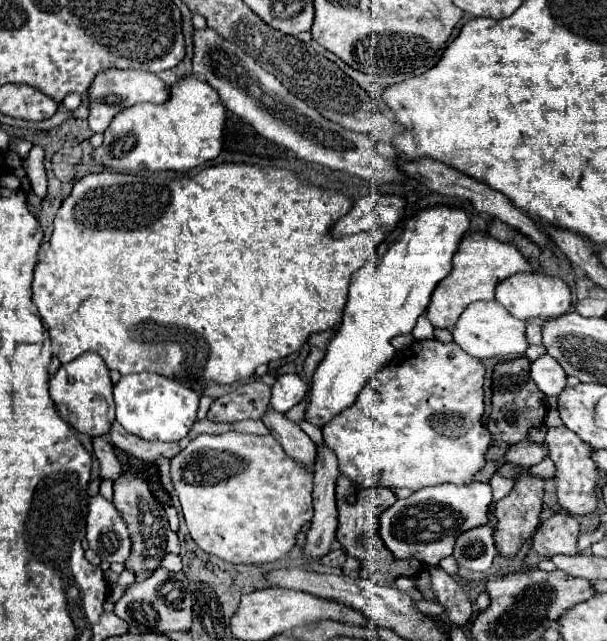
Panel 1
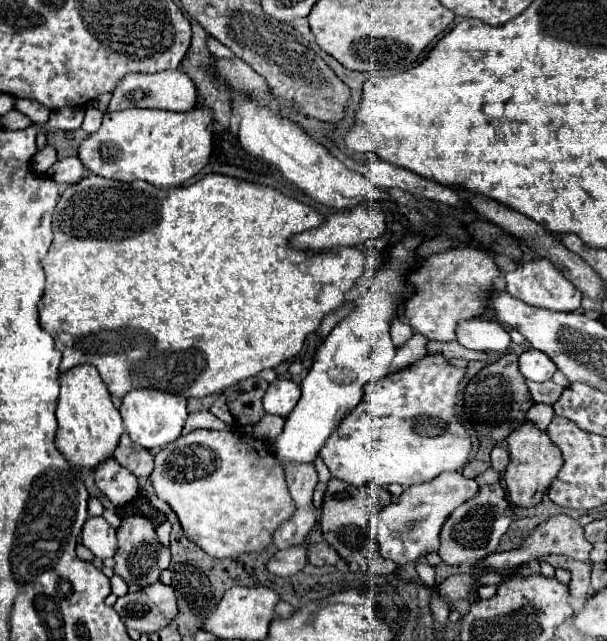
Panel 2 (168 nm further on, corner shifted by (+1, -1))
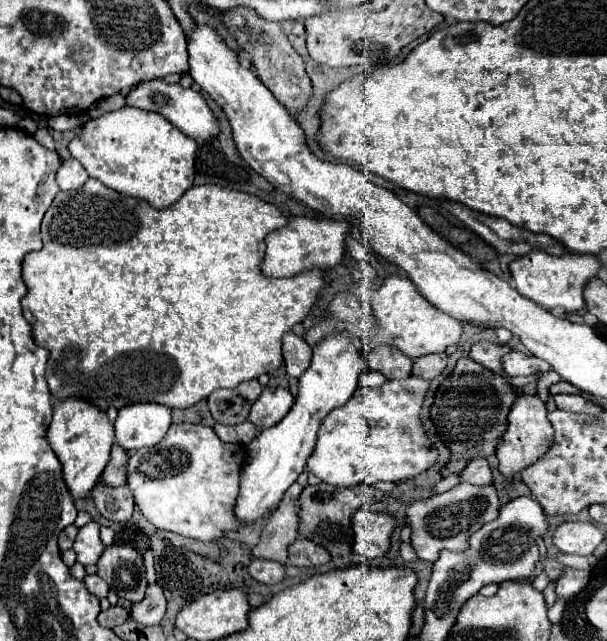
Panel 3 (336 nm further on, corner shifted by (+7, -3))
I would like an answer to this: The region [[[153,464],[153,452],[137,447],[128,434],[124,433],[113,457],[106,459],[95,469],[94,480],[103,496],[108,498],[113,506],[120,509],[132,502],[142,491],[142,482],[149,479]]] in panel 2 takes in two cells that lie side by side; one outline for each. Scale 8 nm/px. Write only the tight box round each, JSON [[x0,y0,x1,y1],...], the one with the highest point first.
[[114,433,153,481],[94,457,142,509]]

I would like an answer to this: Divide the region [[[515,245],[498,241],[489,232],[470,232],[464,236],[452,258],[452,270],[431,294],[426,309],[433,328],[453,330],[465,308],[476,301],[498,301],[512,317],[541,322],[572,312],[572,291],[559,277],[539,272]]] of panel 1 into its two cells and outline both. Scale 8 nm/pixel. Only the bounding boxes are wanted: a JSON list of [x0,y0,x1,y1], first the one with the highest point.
[[426,232,539,330],[495,272,572,322]]

